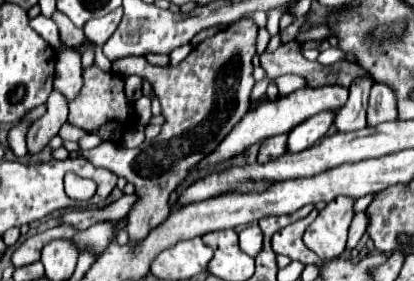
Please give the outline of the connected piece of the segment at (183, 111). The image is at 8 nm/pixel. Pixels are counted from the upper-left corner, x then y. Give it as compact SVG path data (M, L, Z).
M242 19L214 37L198 43L192 53L176 67L154 67L144 57L122 57L112 61L112 71L120 77L140 75L150 81L160 97L166 123L156 139L128 149L118 143L100 143L94 149L80 151L92 165L110 169L134 185L138 201L128 213L130 243L142 241L150 229L158 227L170 213L170 193L186 179L188 171L210 155L218 143L234 129L242 115L250 109L250 91L254 87L252 57L256 55L258 27L250 19Z

